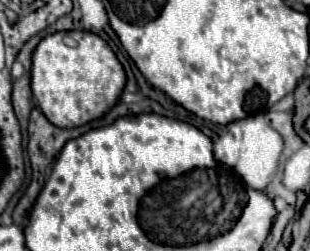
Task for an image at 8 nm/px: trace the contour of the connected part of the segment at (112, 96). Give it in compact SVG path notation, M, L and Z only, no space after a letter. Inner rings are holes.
M84 30L56 32L44 36L34 48L30 78L32 94L38 102L38 108L52 124L60 128L74 128L100 118L116 104L126 84L124 68L116 60L112 48L100 36ZM64 36L72 36L76 40L76 46L64 44Z

